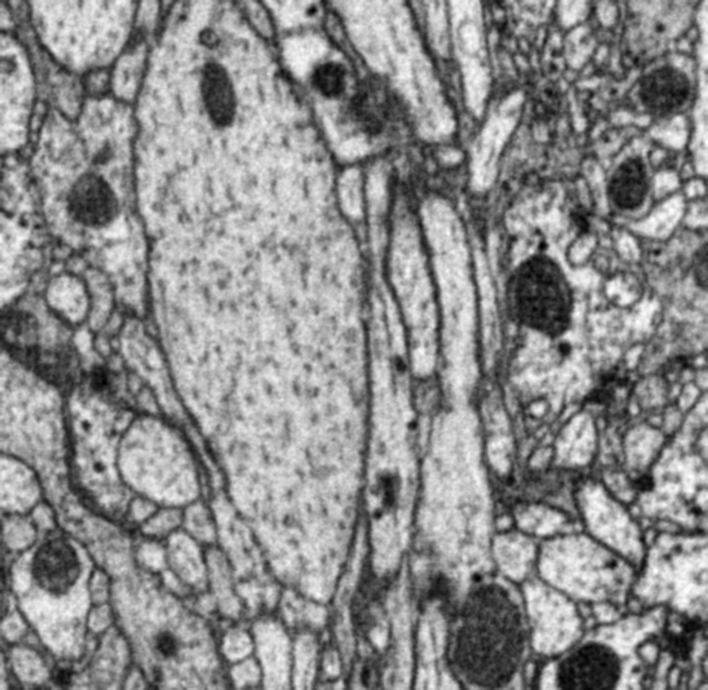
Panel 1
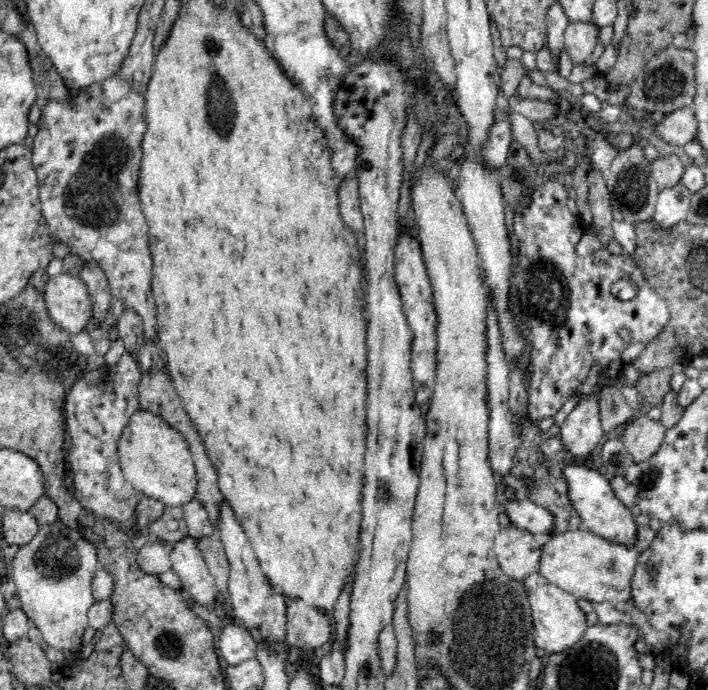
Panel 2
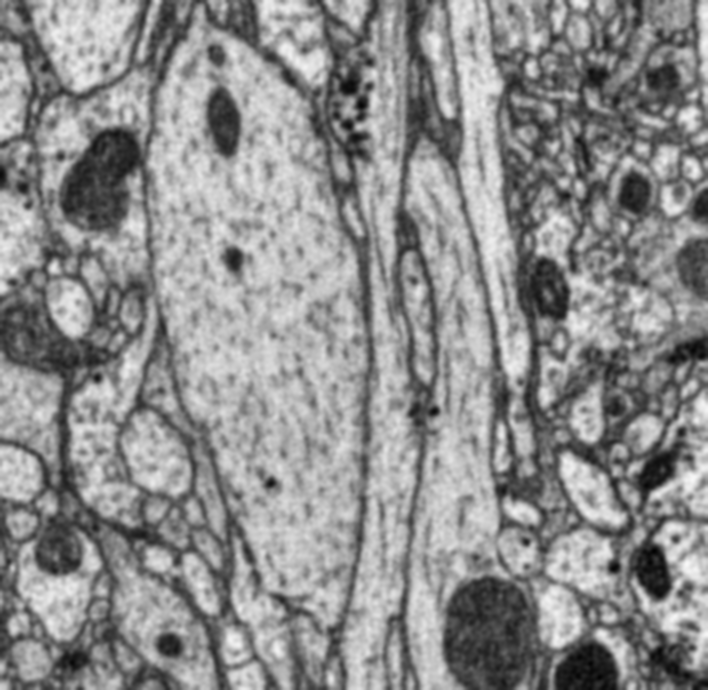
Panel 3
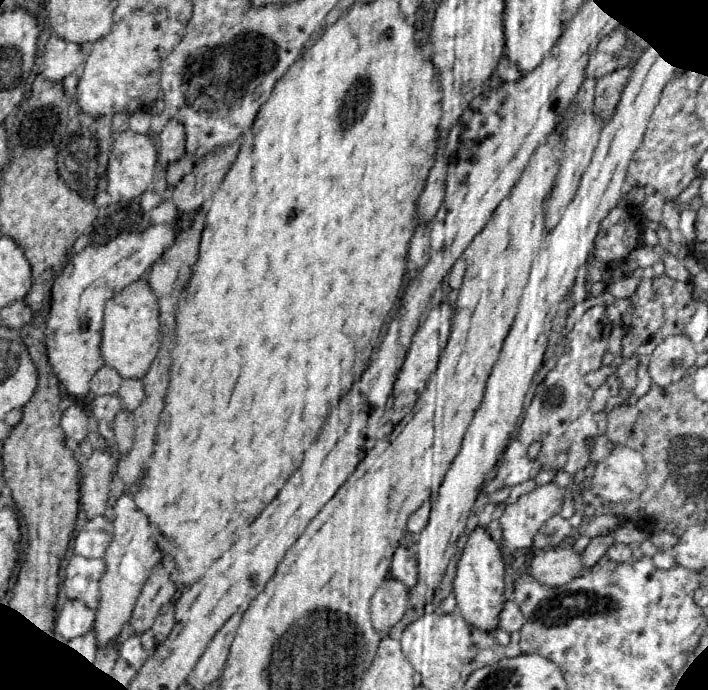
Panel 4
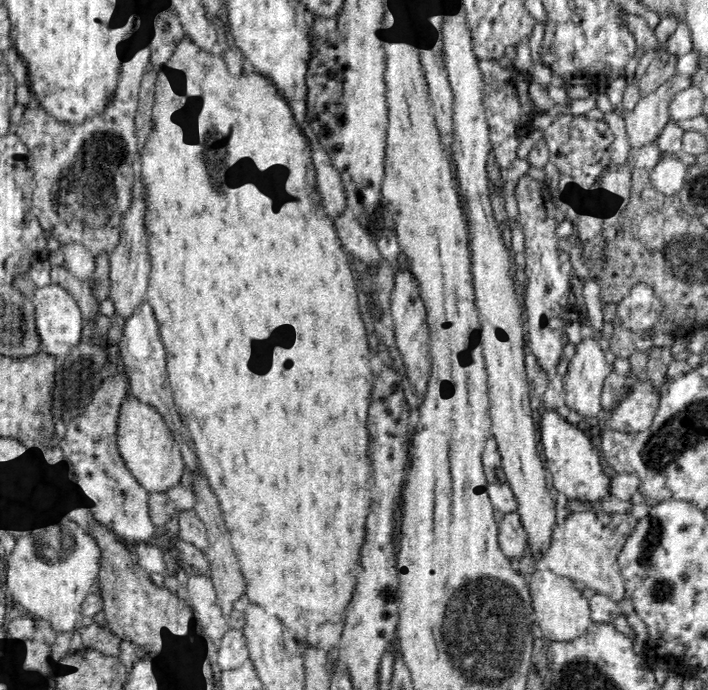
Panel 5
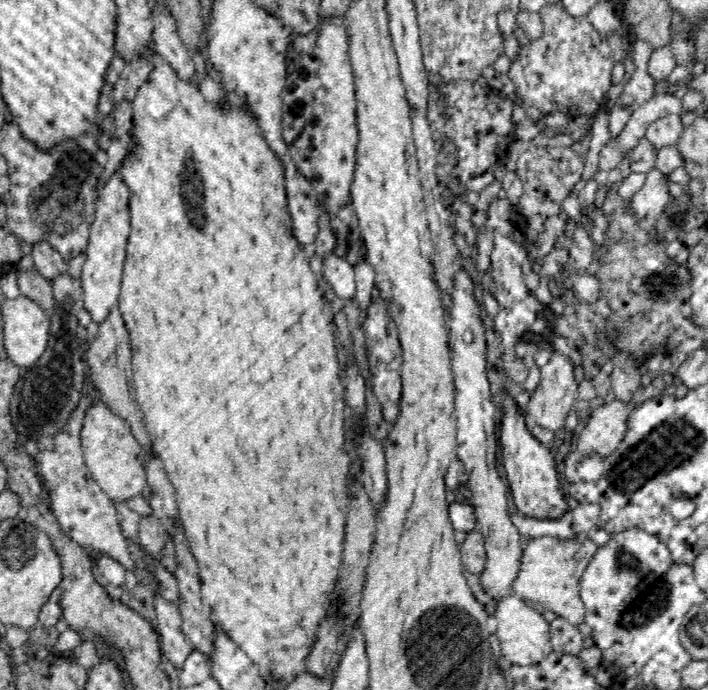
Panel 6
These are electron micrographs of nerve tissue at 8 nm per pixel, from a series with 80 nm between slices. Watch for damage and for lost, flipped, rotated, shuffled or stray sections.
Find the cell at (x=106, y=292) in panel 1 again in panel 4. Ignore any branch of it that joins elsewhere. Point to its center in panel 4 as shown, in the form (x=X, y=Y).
(x=172, y=139)

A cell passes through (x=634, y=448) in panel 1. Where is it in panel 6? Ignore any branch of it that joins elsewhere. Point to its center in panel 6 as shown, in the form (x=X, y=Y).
(x=606, y=429)

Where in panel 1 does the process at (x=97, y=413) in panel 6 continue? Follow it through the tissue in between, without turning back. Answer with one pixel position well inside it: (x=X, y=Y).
(x=155, y=461)

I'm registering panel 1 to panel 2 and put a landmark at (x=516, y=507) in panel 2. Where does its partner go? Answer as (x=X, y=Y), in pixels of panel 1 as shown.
(x=516, y=507)

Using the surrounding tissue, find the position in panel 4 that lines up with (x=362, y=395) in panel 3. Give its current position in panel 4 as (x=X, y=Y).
(x=335, y=392)

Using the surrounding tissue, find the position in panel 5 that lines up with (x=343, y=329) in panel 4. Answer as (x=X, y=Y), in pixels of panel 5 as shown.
(x=325, y=336)

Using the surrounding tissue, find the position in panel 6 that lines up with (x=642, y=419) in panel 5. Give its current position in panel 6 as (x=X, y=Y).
(x=608, y=446)

